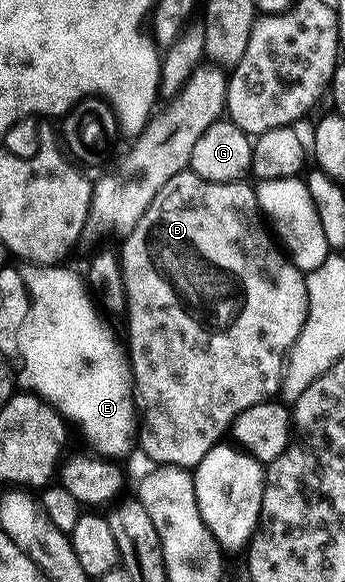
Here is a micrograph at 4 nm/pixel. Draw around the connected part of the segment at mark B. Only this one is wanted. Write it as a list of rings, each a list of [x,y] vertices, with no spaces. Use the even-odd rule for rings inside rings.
[[[183,171],[183,172],[180,172],[180,173],[177,173],[177,174],[176,174],[176,175],[172,175],[172,179],[168,179],[168,183],[164,183],[164,187],[160,187],[160,191],[156,191],[156,199],[152,199],[152,203],[151,203],[151,204],[150,204],[150,206],[149,206],[149,207],[148,207],[148,211],[144,211],[144,215],[143,215],[143,216],[142,216],[142,218],[141,218],[141,219],[140,219],[140,223],[136,223],[136,227],[135,227],[135,228],[134,228],[134,230],[133,230],[133,231],[131,231],[131,233],[129,233],[129,234],[128,234],[128,236],[126,236],[126,237],[125,237],[125,238],[124,238],[124,240],[123,240],[123,241],[122,241],[122,242],[121,242],[121,245],[122,245],[122,253],[121,253],[121,252],[120,252],[120,289],[123,289],[123,291],[124,291],[124,292],[126,292],[126,329],[127,329],[127,331],[128,331],[128,332],[130,332],[130,347],[129,347],[129,343],[128,343],[128,356],[129,356],[129,358],[130,358],[130,371],[131,371],[131,373],[133,373],[133,374],[134,374],[134,396],[135,396],[135,398],[136,398],[136,405],[137,405],[137,408],[138,408],[138,409],[139,409],[139,410],[140,410],[140,421],[141,421],[141,424],[142,424],[142,425],[143,425],[143,426],[144,426],[144,433],[145,433],[145,429],[146,429],[146,438],[144,438],[144,439],[143,439],[143,441],[142,441],[142,438],[141,438],[141,441],[140,441],[140,449],[141,449],[141,445],[142,445],[142,449],[143,449],[143,451],[144,451],[144,452],[146,452],[146,453],[147,453],[147,455],[148,455],[148,456],[150,456],[150,457],[151,457],[151,459],[152,459],[152,460],[154,460],[154,463],[157,463],[157,464],[158,464],[158,465],[179,465],[179,466],[180,466],[180,468],[182,468],[182,469],[190,469],[190,468],[191,468],[191,467],[197,467],[197,465],[199,465],[199,464],[200,464],[200,463],[201,463],[201,461],[202,461],[202,460],[203,460],[203,459],[204,459],[204,455],[208,455],[208,451],[209,451],[209,450],[210,450],[210,449],[212,449],[212,448],[214,448],[214,446],[215,446],[215,445],[217,445],[217,444],[219,444],[219,442],[221,442],[221,441],[222,441],[222,440],[223,440],[223,437],[224,437],[224,436],[225,436],[225,435],[226,435],[226,434],[227,434],[227,431],[228,431],[228,428],[229,428],[229,427],[230,427],[230,425],[232,425],[232,424],[233,424],[233,421],[234,421],[234,419],[235,419],[235,417],[236,417],[236,415],[238,415],[238,414],[239,414],[239,413],[240,413],[240,411],[244,411],[244,410],[245,410],[245,409],[247,409],[247,408],[248,408],[248,407],[252,407],[252,406],[253,406],[253,405],[259,405],[259,404],[260,404],[260,402],[262,402],[262,401],[269,401],[269,400],[271,400],[271,398],[273,398],[273,397],[274,397],[274,396],[275,396],[275,394],[277,394],[277,393],[278,393],[278,392],[279,392],[279,389],[280,389],[280,386],[281,386],[281,384],[282,384],[282,370],[283,370],[283,368],[284,368],[284,366],[285,366],[285,364],[286,364],[286,362],[287,362],[287,360],[288,360],[288,354],[289,354],[289,352],[290,352],[290,348],[291,348],[291,347],[292,347],[292,346],[294,346],[294,344],[295,344],[295,343],[296,343],[296,339],[297,339],[297,338],[298,338],[298,336],[299,336],[299,335],[300,335],[300,331],[301,331],[301,330],[302,330],[302,328],[303,328],[303,327],[304,327],[304,323],[305,323],[305,322],[306,322],[306,316],[307,316],[307,315],[308,315],[308,311],[309,311],[309,310],[310,310],[310,304],[309,304],[309,303],[308,303],[308,291],[307,291],[307,290],[306,290],[306,273],[305,273],[305,272],[302,272],[302,271],[301,271],[301,270],[299,270],[299,269],[298,269],[298,268],[296,268],[296,267],[295,267],[295,266],[294,266],[294,264],[293,264],[293,262],[292,262],[292,261],[291,261],[291,259],[290,259],[290,257],[289,257],[289,256],[287,256],[287,254],[286,254],[286,253],[285,253],[285,252],[283,252],[283,250],[282,250],[282,249],[281,249],[281,248],[279,248],[279,246],[278,246],[278,245],[277,245],[277,244],[274,244],[274,245],[275,245],[275,246],[274,246],[274,245],[270,245],[270,239],[271,239],[271,241],[272,241],[272,237],[271,237],[271,234],[270,234],[270,233],[269,233],[269,232],[268,232],[268,229],[267,229],[267,226],[266,226],[266,225],[265,225],[265,224],[264,224],[264,217],[263,217],[263,214],[262,214],[262,213],[261,213],[261,212],[260,212],[260,210],[259,210],[259,206],[258,206],[258,201],[257,201],[257,195],[256,195],[256,193],[255,193],[255,186],[254,186],[254,185],[253,185],[253,184],[251,184],[251,185],[246,185],[246,184],[247,184],[247,182],[246,182],[246,181],[245,181],[245,180],[240,180],[240,181],[205,181],[205,180],[204,180],[204,179],[200,179],[200,175],[196,175],[196,174],[195,174],[195,173],[192,173],[192,172],[189,172],[189,171]]]

